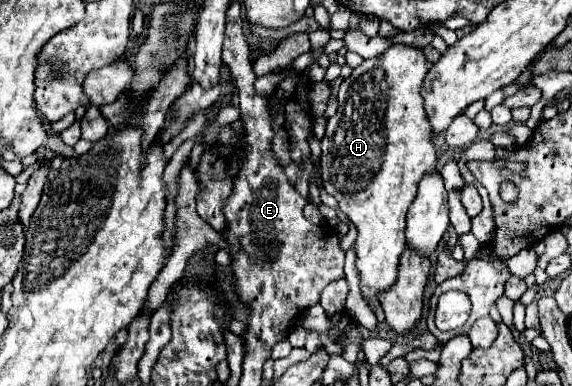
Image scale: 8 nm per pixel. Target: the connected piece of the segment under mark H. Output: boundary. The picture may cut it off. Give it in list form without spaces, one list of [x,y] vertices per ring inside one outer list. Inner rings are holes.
[[[392,45],[390,49],[384,51],[382,57],[374,57],[374,59],[362,61],[362,65],[356,67],[352,71],[352,75],[342,81],[340,91],[338,91],[338,111],[328,119],[326,135],[322,139],[322,157],[320,157],[322,185],[338,201],[338,207],[348,215],[348,219],[358,229],[358,239],[356,239],[356,255],[358,255],[358,261],[356,261],[356,265],[358,265],[358,271],[360,271],[360,277],[362,277],[362,283],[360,283],[362,285],[362,297],[366,301],[372,299],[372,297],[378,297],[378,293],[382,289],[388,289],[396,281],[398,261],[400,261],[402,251],[406,249],[404,229],[406,229],[406,213],[408,213],[408,207],[410,207],[410,203],[416,197],[416,189],[418,189],[418,183],[420,183],[422,175],[436,171],[436,151],[434,151],[434,145],[432,145],[432,131],[430,131],[428,117],[424,113],[424,99],[420,95],[420,87],[422,87],[422,81],[426,77],[426,71],[428,71],[428,63],[426,63],[426,57],[422,55],[422,51],[416,49],[416,47],[408,47],[408,45]]]

